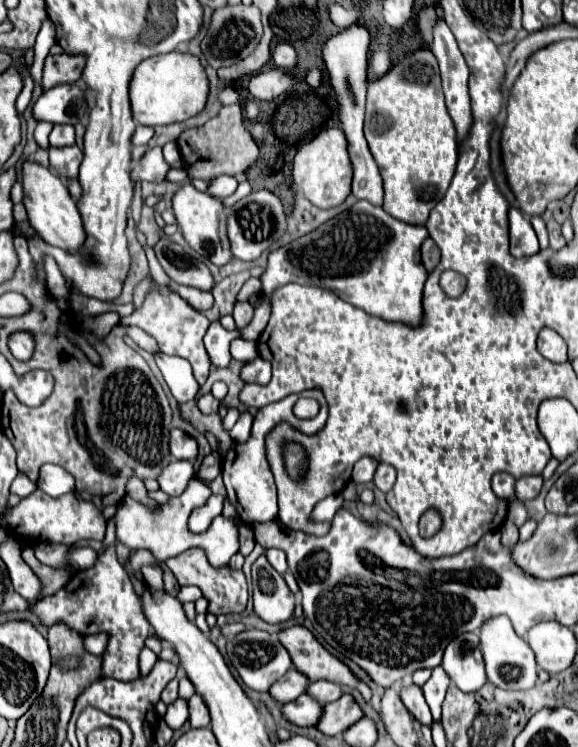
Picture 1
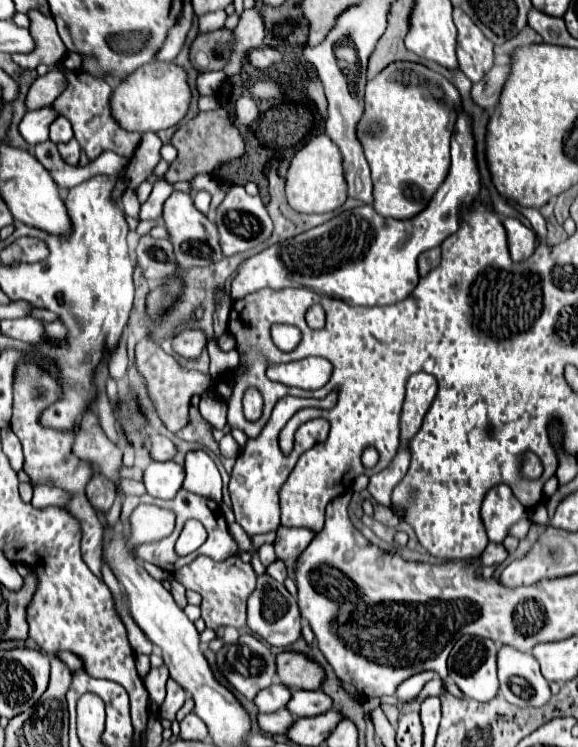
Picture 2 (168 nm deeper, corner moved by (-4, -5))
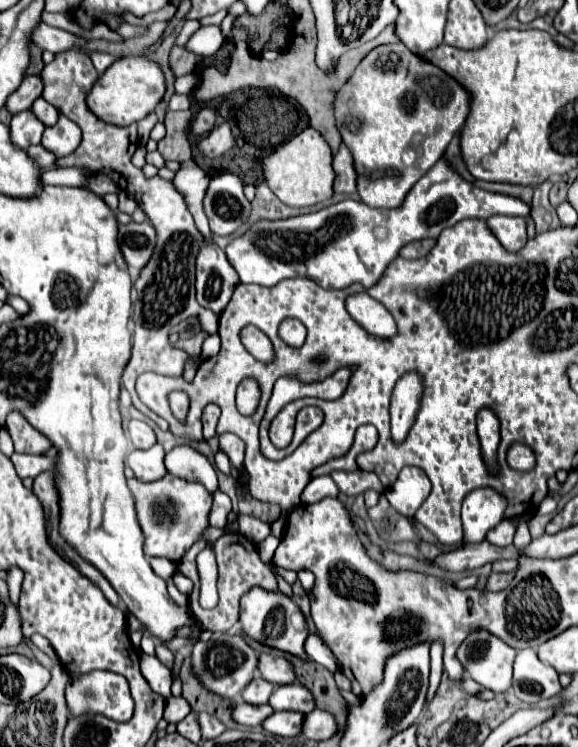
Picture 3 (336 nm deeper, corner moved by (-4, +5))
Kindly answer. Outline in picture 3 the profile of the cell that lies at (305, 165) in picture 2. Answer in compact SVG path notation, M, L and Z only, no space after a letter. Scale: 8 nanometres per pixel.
M308 127L288 143L280 145L264 161L264 177L268 187L290 207L310 207L320 201L326 201L334 195L334 169L332 169L332 149L326 139L314 129Z

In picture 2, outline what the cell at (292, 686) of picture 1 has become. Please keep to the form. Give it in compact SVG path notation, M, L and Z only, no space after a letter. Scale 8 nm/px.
M274 683L272 687L266 687L264 691L260 691L260 695L256 695L254 705L260 713L274 713L288 703L290 695L292 691L288 687L284 687L282 683Z

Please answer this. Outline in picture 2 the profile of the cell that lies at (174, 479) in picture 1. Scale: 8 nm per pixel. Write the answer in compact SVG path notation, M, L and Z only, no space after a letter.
M152 461L144 469L146 493L158 499L172 499L184 481L184 467L174 461Z

